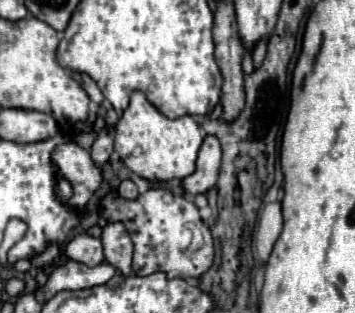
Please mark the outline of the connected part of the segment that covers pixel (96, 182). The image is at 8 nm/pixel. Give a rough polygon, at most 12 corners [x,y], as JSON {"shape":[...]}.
{"shape":[[76,143],[54,149],[58,177],[70,181],[70,209],[84,209],[102,171]]}

